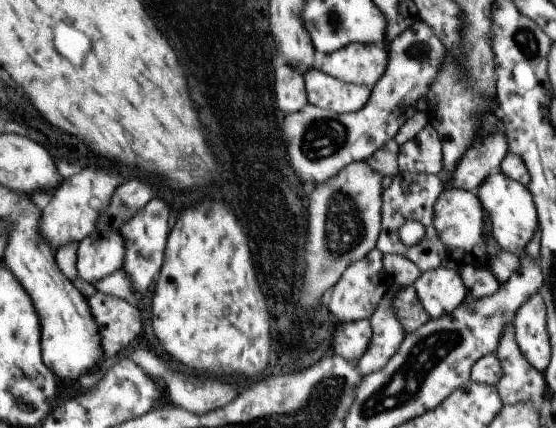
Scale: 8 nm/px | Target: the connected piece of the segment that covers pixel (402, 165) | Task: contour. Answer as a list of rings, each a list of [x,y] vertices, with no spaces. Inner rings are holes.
[[[427,123],[412,139],[399,146],[396,161],[400,172],[438,175],[442,169],[442,149],[437,131]]]

